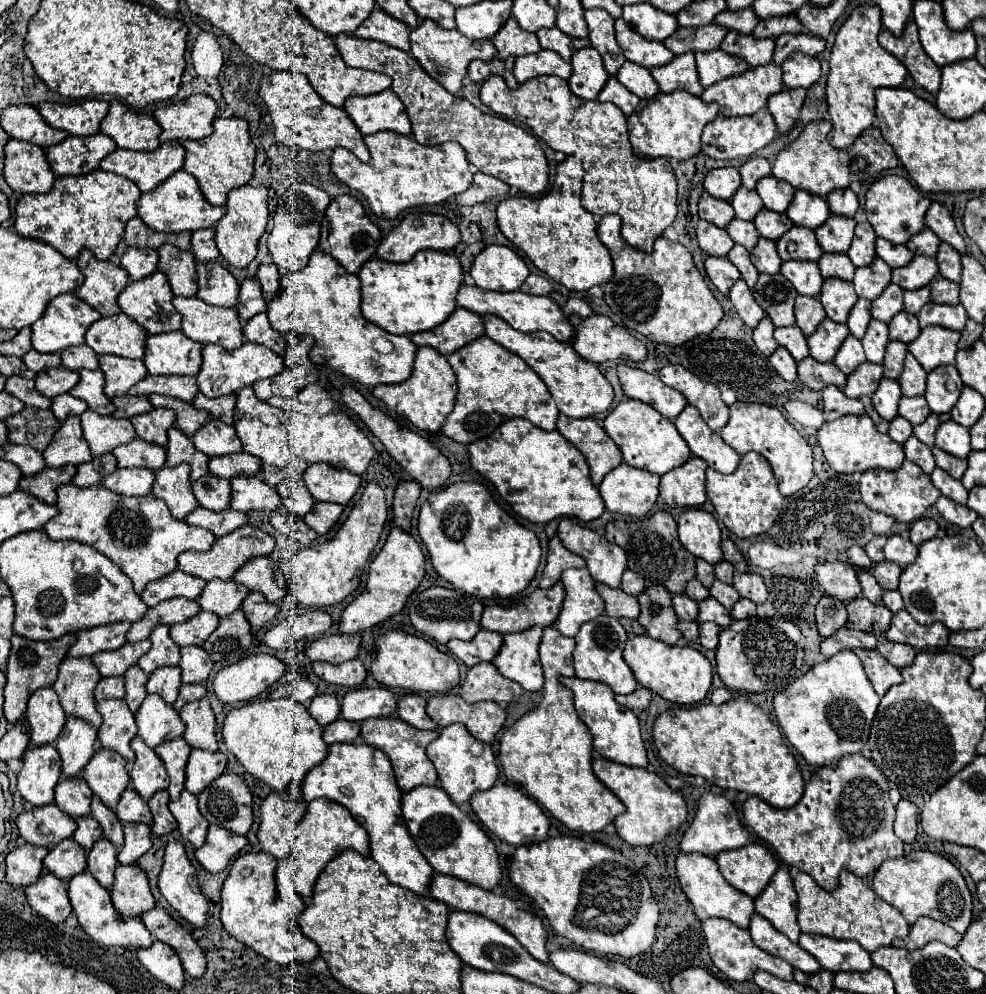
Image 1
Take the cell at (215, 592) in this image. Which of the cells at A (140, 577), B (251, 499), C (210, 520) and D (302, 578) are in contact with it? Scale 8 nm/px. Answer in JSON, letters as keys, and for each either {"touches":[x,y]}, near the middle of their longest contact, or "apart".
{"A":"apart","B":"apart","C":"apart","D":"apart"}

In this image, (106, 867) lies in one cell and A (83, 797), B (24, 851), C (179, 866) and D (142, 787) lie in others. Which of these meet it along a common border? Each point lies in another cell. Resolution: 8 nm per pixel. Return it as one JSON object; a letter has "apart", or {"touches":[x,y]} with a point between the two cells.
{"A":"apart","B":"apart","C":"apart","D":"apart"}

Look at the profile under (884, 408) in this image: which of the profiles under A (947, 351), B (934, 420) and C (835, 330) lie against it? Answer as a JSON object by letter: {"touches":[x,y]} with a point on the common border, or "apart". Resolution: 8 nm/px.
{"A":"apart","B":"apart","C":"apart"}

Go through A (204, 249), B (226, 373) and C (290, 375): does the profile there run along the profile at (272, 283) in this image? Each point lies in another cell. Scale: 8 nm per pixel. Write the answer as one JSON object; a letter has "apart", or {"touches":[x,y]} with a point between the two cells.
{"A":"apart","B":"apart","C":"apart"}

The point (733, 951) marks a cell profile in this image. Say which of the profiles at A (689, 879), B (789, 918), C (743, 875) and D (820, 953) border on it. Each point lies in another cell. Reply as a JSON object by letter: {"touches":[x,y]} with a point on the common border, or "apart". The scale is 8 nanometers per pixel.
{"A":{"touches":[726,919]},"B":"apart","C":"apart","D":"apart"}

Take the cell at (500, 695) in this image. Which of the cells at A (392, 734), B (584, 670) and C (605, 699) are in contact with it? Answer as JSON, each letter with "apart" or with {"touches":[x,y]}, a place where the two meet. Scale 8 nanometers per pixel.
{"A":"apart","B":"apart","C":"apart"}

